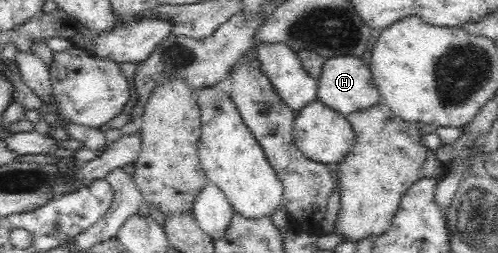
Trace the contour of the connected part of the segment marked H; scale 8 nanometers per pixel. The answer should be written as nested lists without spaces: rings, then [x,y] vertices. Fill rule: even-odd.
[[[334,56],[324,60],[320,76],[316,79],[316,100],[327,104],[335,111],[340,112],[345,118],[376,103],[380,102],[380,93],[375,85],[370,70],[361,57],[357,56]]]

